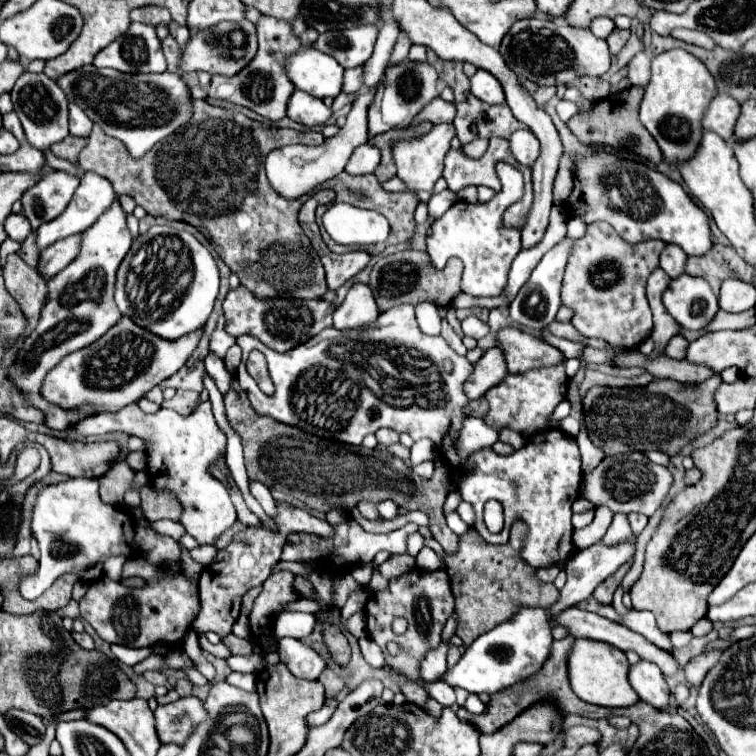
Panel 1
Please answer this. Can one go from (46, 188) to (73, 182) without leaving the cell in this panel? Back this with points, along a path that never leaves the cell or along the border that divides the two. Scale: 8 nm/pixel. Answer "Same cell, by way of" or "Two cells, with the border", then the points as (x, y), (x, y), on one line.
Same cell, by way of (59, 182)

